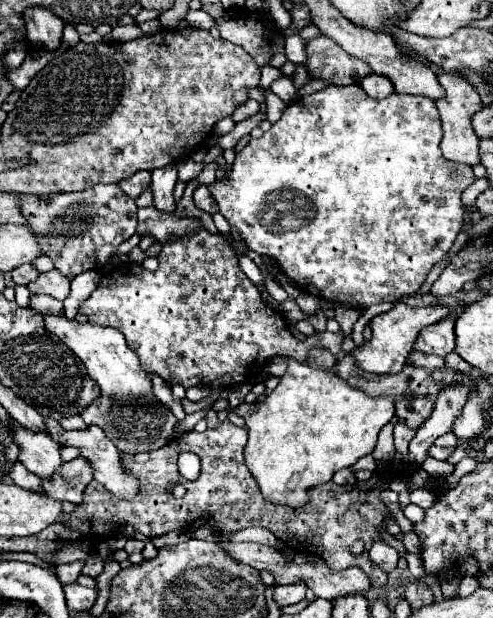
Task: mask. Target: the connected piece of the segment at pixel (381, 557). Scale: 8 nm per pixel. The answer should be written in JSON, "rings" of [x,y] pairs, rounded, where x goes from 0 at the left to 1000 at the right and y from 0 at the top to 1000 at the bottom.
{"rings":[[[769,874],[757,880],[757,887],[748,890],[753,906],[777,922],[777,926],[793,926],[797,919],[805,919],[805,906],[809,906],[809,893],[801,887],[793,887],[785,877]]]}

